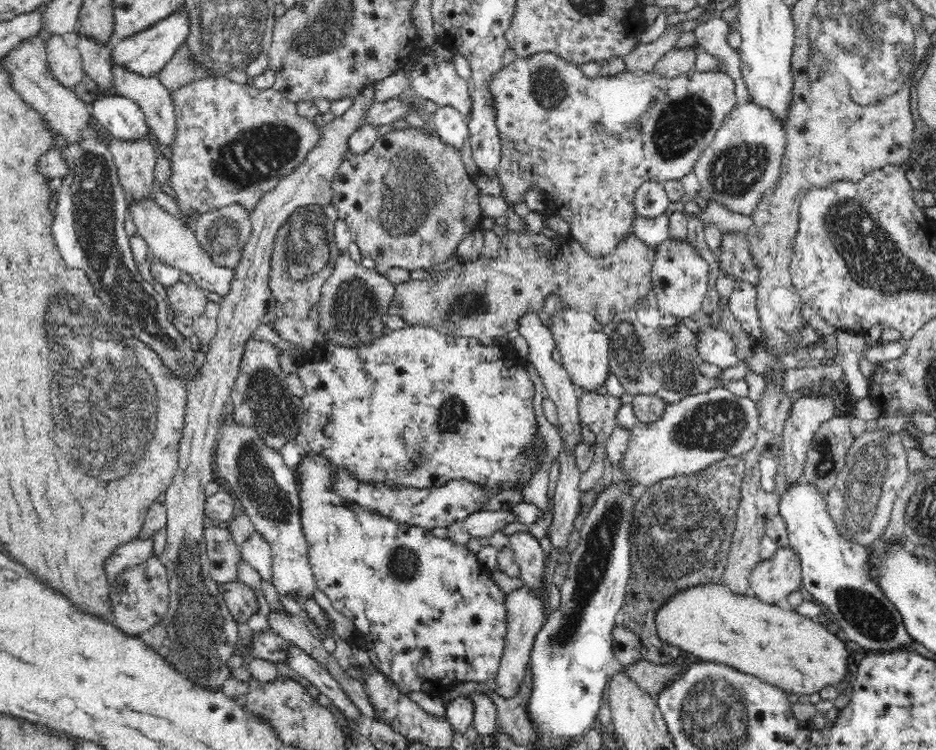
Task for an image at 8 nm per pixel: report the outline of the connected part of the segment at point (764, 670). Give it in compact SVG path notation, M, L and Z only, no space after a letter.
M720 582L694 586L674 594L656 615L656 631L665 643L670 643L694 657L730 666L744 674L755 676L772 686L792 694L816 694L822 689L840 684L848 674L848 650L833 629L793 612L784 604L769 604L758 597L736 594Z

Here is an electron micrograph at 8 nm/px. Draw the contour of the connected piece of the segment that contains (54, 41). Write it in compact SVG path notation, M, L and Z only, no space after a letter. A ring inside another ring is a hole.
M59 34L52 35L45 47L50 72L62 86L73 88L82 82L85 72L78 47L68 46Z

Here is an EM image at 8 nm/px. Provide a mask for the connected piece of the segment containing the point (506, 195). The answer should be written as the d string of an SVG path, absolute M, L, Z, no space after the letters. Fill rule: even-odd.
M542 51L526 58L517 57L512 64L503 66L502 70L498 70L492 76L488 89L494 99L497 128L502 141L501 159L496 170L496 176L502 183L502 197L509 206L512 206L524 199L525 194L534 188L543 192L552 204L556 204L558 214L569 224L570 236L595 256L607 255L615 249L620 240L632 233L632 219L637 214L634 199L640 186L648 181L663 184L667 180L681 180L686 174L692 173L700 153L710 144L711 139L714 138L725 120L726 114L738 104L737 89L734 86L733 78L722 70L707 72L692 70L674 78L662 77L653 71L635 73L624 70L612 76L597 75L594 78L588 78L586 74L582 73L582 65L568 62L561 55L550 51Z

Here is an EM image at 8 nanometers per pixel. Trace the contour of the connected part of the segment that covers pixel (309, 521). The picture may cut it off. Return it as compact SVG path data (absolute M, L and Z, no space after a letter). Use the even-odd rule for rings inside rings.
M304 453L304 460L300 461L297 468L297 472L300 472L297 476L297 482L301 486L301 523L308 543L309 563L318 588L328 596L332 607L354 622L354 626L360 634L358 642L354 644L360 649L364 648L366 660L372 660L370 664L382 671L405 693L434 692L437 688L450 686L450 684L457 682L468 682L468 680L493 685L507 637L507 595L504 595L500 587L492 581L491 572L478 561L476 553L471 551L467 545L458 544L450 537L439 538L432 531L418 526L403 525L391 521L389 518L380 517L379 514L371 513L369 510L364 510L361 506L343 504L343 498L328 488L331 471L332 466L328 459L314 453Z

